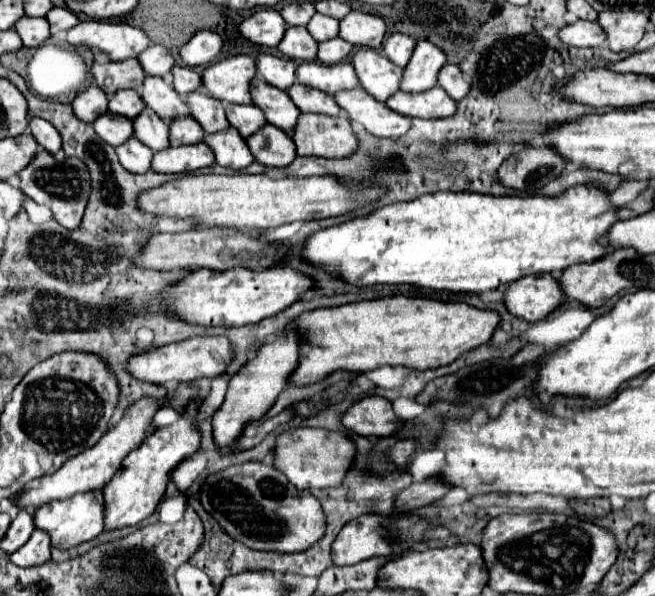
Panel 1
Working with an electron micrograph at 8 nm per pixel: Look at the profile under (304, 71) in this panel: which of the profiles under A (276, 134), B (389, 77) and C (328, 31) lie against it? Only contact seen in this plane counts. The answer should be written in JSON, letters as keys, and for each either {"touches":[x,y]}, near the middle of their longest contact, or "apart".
{"A":"apart","B":{"touches":[355,71]},"C":"apart"}

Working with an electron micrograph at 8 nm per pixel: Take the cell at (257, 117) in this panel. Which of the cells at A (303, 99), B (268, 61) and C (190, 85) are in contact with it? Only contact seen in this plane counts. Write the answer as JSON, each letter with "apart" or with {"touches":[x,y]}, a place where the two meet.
{"A":"apart","B":"apart","C":"apart"}

